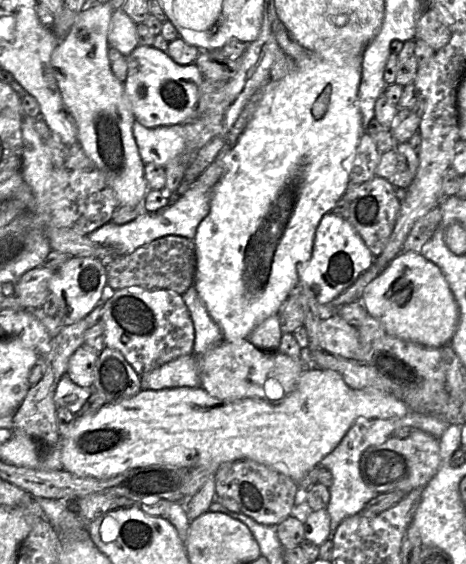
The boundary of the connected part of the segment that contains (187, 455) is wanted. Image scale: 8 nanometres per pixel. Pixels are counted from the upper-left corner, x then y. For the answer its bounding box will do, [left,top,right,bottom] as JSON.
[56,364,408,521]

